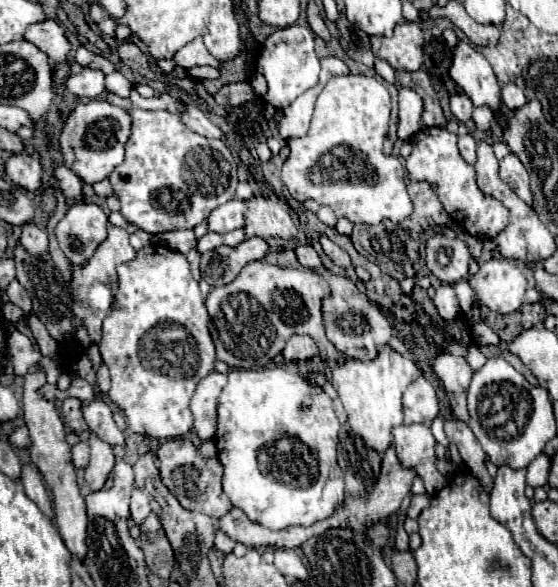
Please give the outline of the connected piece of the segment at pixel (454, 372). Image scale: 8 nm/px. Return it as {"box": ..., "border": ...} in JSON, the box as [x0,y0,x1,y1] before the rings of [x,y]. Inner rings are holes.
{"box":[433,352,475,424],"border":[[[441,352],[433,360],[433,370],[439,376],[439,380],[445,384],[445,390],[453,398],[455,404],[455,416],[459,416],[465,424],[469,424],[469,412],[465,402],[465,392],[471,382],[471,376],[475,370],[467,364],[465,358],[453,356],[449,352]]]}

